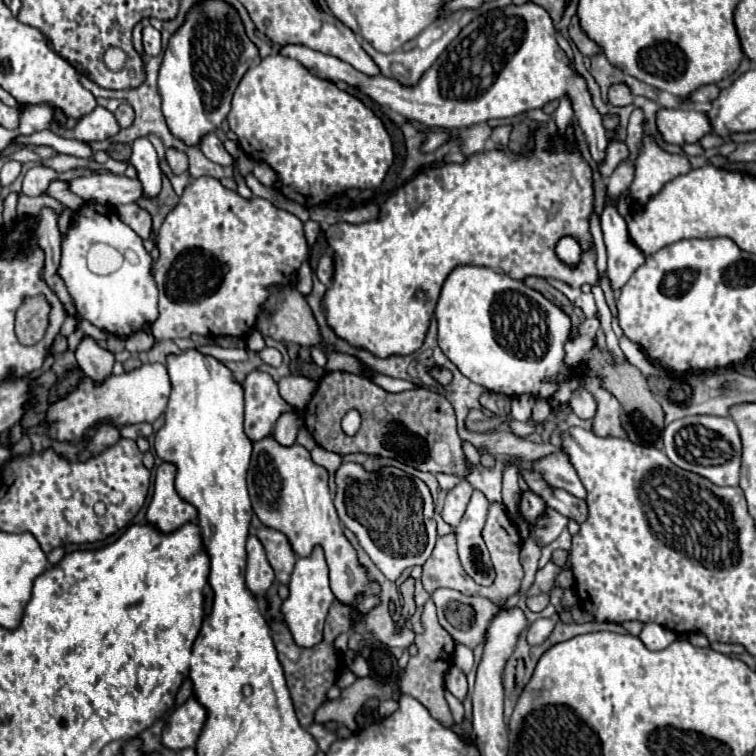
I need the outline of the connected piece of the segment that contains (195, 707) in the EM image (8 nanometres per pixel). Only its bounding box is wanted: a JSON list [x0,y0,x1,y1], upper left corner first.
[161,697,205,751]

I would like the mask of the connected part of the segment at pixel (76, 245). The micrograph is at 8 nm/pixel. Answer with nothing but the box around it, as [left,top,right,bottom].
[57,203,159,339]

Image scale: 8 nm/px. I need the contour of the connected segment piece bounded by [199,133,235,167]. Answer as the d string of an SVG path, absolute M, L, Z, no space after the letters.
M215 133L205 135L205 137L201 139L199 149L203 151L203 155L205 155L207 159L211 159L213 163L219 163L219 165L223 165L223 167L231 167L231 165L235 163L235 159L225 151L223 143L219 141L219 137L217 137Z

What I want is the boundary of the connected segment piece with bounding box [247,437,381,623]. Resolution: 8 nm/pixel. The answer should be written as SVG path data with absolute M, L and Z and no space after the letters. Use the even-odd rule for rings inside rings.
M273 437L253 443L253 457L249 467L249 495L253 511L265 527L277 529L289 537L291 549L297 557L309 557L319 545L325 551L329 565L331 591L337 601L353 609L353 623L363 621L373 607L381 603L381 587L369 579L367 567L359 563L355 547L343 533L343 525L335 513L333 499L327 487L327 471L311 461L305 447L283 447Z

